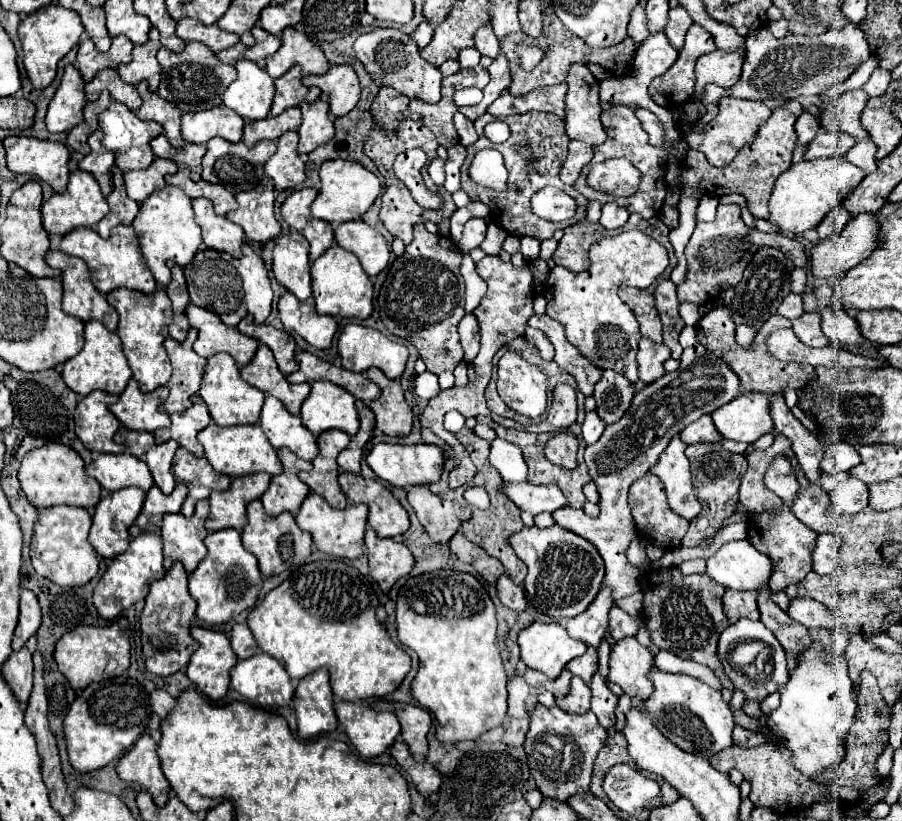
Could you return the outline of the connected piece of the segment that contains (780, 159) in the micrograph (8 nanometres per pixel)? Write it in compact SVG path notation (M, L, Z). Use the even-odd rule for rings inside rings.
M787 100L785 104L775 108L773 114L767 118L767 122L759 126L753 142L743 146L737 158L725 168L715 168L705 160L703 152L689 150L681 162L681 186L701 190L701 196L711 194L711 196L721 198L725 194L735 194L735 192L743 194L747 202L751 204L751 214L767 220L773 184L783 172L791 168L791 156L793 156L793 148L797 142L793 124L801 116L801 112L803 112L803 106L797 100Z

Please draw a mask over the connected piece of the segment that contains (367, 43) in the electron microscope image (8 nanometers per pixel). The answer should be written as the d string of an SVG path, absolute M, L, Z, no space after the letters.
M375 28L367 34L361 34L353 44L355 58L365 66L377 86L391 86L397 92L419 98L429 104L437 104L441 98L441 72L437 66L425 62L419 54L417 42L397 28Z

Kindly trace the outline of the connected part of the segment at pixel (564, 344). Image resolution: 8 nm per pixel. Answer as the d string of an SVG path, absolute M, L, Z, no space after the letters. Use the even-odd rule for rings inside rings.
M533 314L529 318L529 326L535 326L539 330L543 330L549 340L555 346L555 362L567 370L575 380L579 390L585 396L593 396L593 386L595 382L601 378L601 368L597 368L595 364L591 364L565 336L565 328L557 322L551 320L547 314Z

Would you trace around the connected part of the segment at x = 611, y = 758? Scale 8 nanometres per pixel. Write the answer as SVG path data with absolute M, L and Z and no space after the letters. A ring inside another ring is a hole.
M621 732L609 734L605 746L599 750L599 754L595 758L595 764L593 764L593 780L591 780L589 788L601 800L609 800L605 796L605 792L601 790L601 784L603 784L603 778L605 778L607 770L615 764L631 764L631 756L627 752L627 740Z

